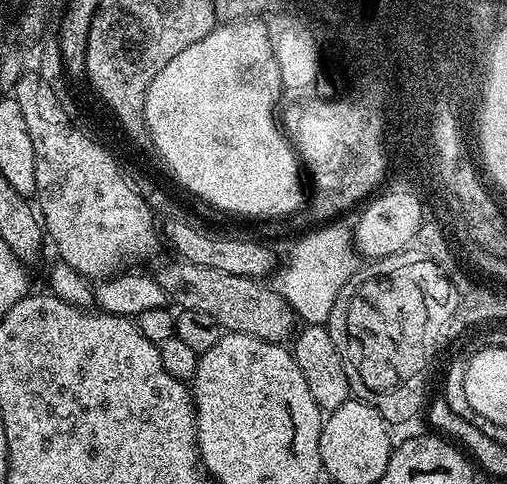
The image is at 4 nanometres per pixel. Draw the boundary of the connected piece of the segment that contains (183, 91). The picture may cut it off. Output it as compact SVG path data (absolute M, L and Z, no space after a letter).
M250 18L235 23L220 23L211 29L205 38L193 42L149 86L145 94L145 110L143 111L143 121L147 124L147 135L150 143L155 143L157 151L163 155L165 163L171 167L171 172L192 192L195 196L200 196L203 200L208 200L215 208L220 208L223 212L236 212L239 216L255 216L254 218L278 218L280 216L290 216L292 212L299 211L305 200L305 184L299 181L301 176L301 164L297 159L291 141L287 139L280 121L277 119L277 109L280 107L279 95L284 95L285 89L282 84L282 76L278 70L278 64L274 58L274 52L267 37L267 26L262 19Z

